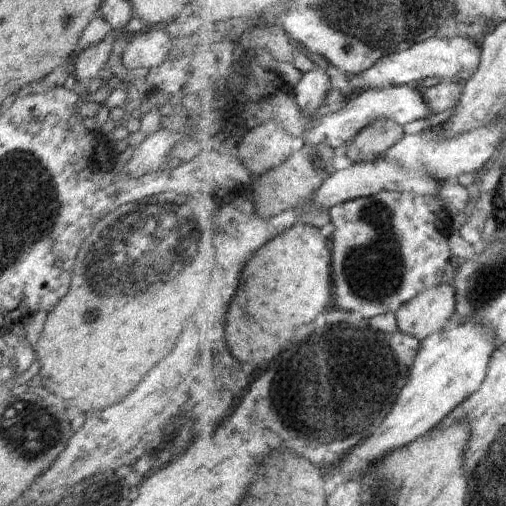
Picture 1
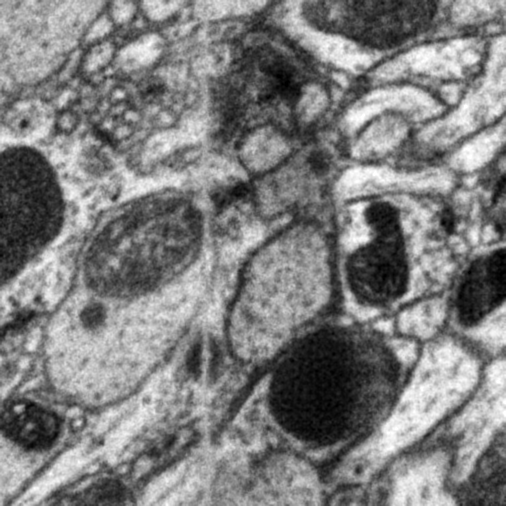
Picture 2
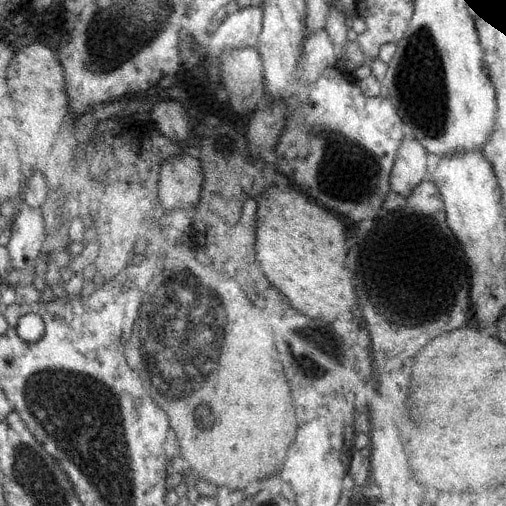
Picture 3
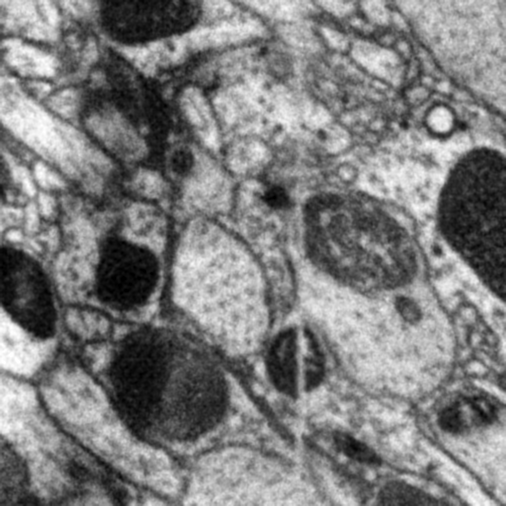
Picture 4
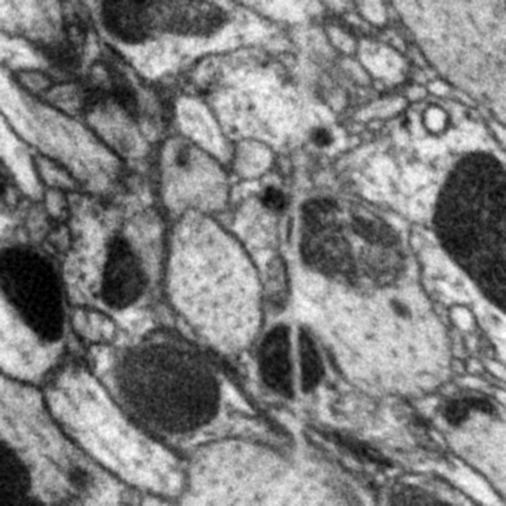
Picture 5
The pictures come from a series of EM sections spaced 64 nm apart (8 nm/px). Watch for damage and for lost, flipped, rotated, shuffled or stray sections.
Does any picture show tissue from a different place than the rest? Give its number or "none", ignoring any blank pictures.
none

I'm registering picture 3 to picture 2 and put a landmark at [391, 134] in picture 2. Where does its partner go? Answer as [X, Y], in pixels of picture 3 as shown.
[245, 73]

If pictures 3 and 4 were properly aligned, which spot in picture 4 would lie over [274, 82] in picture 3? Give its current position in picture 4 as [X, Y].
[105, 162]

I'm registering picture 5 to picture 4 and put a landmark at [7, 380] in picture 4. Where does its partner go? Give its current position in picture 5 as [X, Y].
[13, 383]

